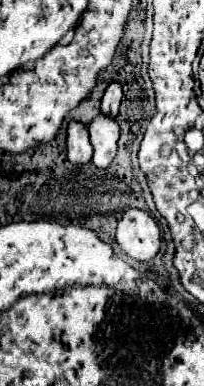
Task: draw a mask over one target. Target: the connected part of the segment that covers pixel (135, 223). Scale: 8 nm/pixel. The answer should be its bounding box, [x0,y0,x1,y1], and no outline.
[117,208,161,262]

